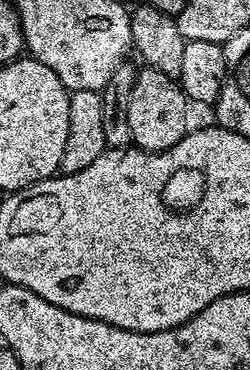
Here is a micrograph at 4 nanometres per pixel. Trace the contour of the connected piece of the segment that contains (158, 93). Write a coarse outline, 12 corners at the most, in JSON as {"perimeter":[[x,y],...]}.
{"perimeter":[[158,69],[137,70],[130,133],[142,151],[188,134],[190,100]]}

